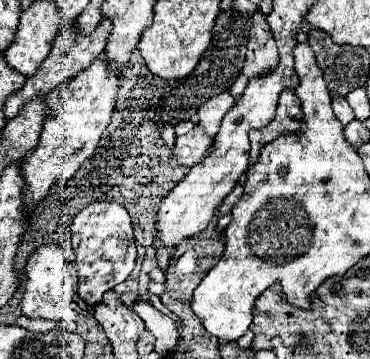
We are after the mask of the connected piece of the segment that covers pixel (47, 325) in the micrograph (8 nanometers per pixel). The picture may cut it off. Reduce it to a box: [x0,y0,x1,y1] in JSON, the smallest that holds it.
[17,315,59,333]

